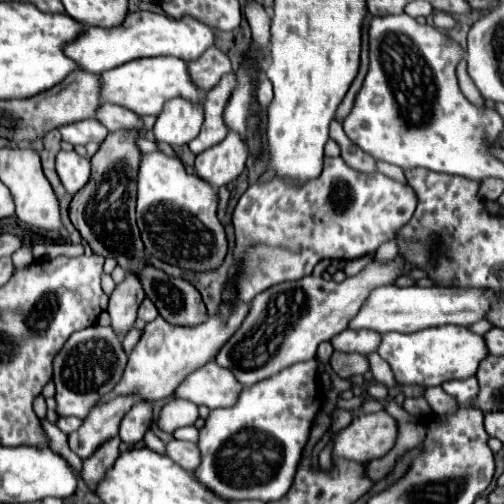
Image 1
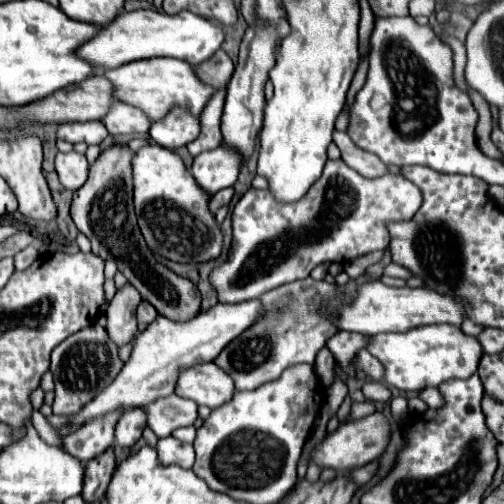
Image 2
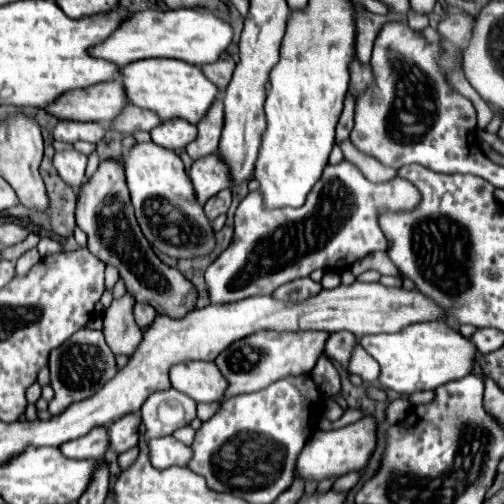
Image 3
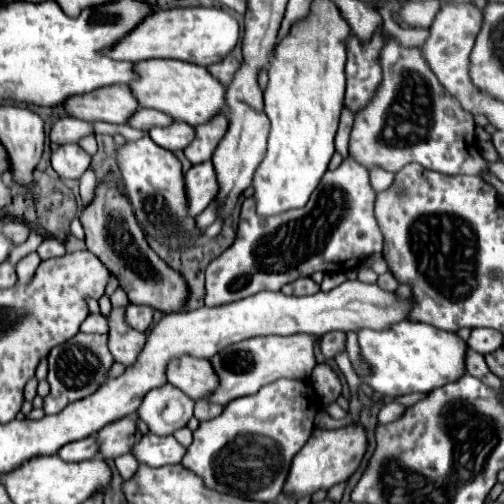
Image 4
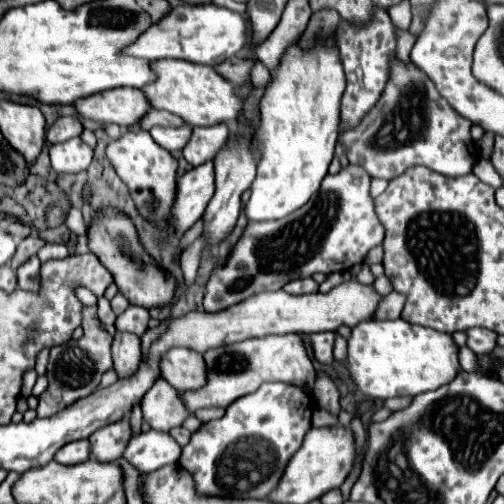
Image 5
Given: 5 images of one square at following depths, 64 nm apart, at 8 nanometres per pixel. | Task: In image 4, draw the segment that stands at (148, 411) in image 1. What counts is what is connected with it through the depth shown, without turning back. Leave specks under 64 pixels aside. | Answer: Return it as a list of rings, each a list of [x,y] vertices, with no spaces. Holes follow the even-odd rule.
[[[126,416],[112,424],[106,424],[98,434],[98,446],[102,458],[118,458],[122,454],[128,454],[132,450],[132,444],[136,442],[136,418]]]

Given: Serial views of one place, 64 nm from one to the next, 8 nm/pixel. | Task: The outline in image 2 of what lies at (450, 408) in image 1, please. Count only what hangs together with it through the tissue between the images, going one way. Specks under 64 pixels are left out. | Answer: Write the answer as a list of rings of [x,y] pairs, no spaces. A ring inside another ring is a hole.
[[[424,388],[420,392],[420,398],[428,404],[428,408],[442,408],[444,406],[444,398],[440,396],[438,388]]]

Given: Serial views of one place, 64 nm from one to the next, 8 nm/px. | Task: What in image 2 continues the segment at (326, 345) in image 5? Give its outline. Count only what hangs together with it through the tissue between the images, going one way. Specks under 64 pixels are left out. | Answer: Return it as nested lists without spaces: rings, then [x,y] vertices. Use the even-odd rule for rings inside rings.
[[[338,332],[328,340],[328,348],[332,350],[336,362],[340,362],[342,370],[351,378],[356,377],[356,371],[350,367],[352,356],[356,356],[364,344],[368,344],[368,336],[360,336],[356,332]]]

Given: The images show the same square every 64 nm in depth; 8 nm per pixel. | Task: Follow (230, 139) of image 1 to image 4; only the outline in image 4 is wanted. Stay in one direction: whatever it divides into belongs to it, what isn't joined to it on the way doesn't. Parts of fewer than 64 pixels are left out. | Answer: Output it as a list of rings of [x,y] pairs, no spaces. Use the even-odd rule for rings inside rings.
[[[212,160],[194,164],[186,176],[186,192],[188,192],[188,214],[198,216],[216,196],[216,172],[212,172]]]

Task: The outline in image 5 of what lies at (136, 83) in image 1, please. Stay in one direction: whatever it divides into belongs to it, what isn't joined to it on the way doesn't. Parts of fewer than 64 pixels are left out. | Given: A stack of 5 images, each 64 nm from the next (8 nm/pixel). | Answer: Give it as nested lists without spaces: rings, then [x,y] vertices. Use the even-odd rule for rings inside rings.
[[[160,59],[150,64],[152,72],[156,72],[156,80],[152,84],[146,84],[142,90],[148,100],[152,100],[152,108],[168,110],[190,126],[214,126],[220,122],[232,124],[238,118],[242,100],[234,94],[236,86],[216,74],[212,66],[192,64],[180,59]]]

